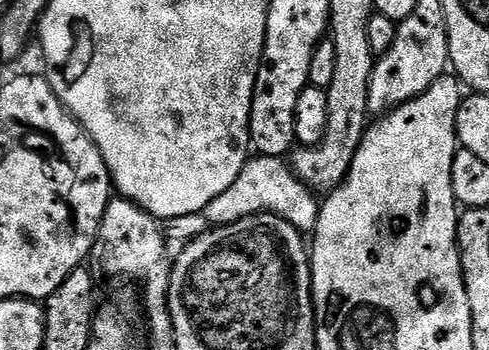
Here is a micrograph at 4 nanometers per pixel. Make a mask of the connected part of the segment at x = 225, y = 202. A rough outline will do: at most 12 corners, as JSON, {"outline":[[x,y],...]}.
{"outline":[[280,158],[241,165],[202,211],[222,227],[272,214],[313,233],[317,201]]}

